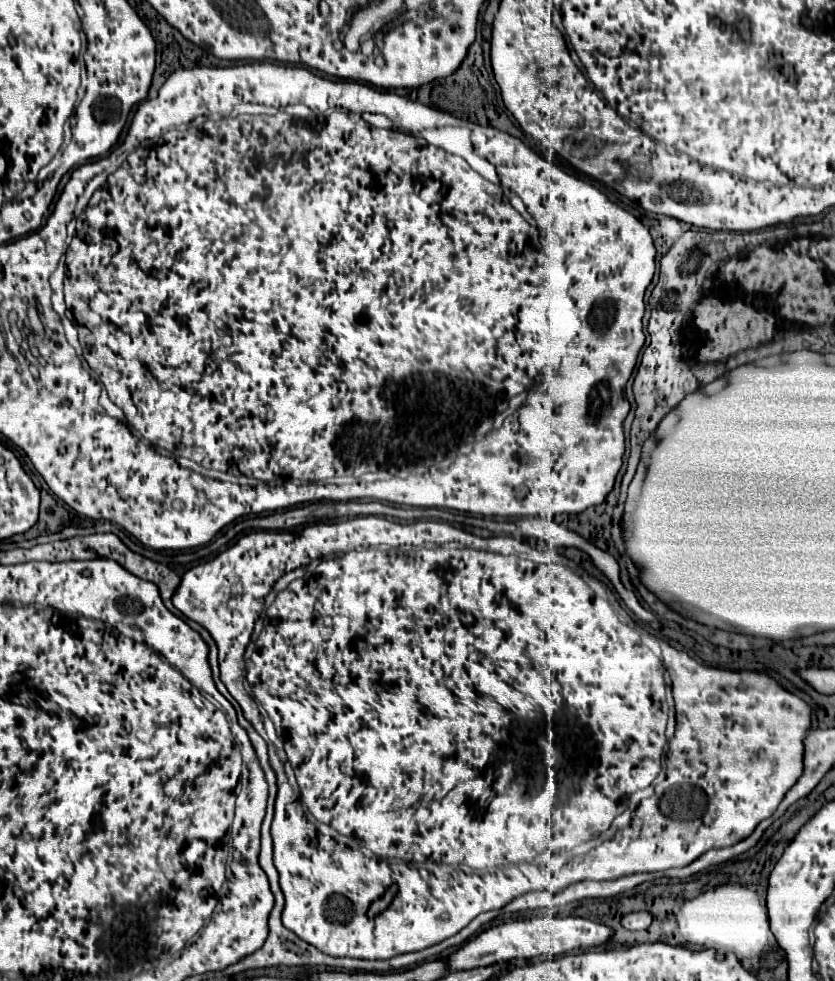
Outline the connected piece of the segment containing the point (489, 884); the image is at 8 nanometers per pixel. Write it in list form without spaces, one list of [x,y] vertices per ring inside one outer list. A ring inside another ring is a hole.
[[[368,515],[368,516],[358,516],[358,518],[350,518],[350,519],[340,519],[340,520],[338,520],[338,521],[336,521],[336,522],[334,522],[334,524],[312,524],[312,526],[306,526],[306,528],[304,528],[304,530],[298,530],[298,532],[290,532],[290,531],[265,531],[265,530],[257,530],[257,531],[252,531],[252,532],[250,532],[250,534],[246,534],[246,536],[242,536],[242,538],[240,538],[240,540],[238,540],[238,542],[236,542],[236,544],[234,544],[234,546],[230,546],[230,548],[228,548],[228,550],[224,550],[224,552],[222,552],[222,554],[218,554],[218,556],[216,556],[216,558],[212,558],[212,560],[210,560],[210,562],[204,562],[204,564],[198,564],[198,566],[194,566],[194,568],[190,568],[190,570],[186,570],[186,572],[184,572],[184,576],[182,576],[182,584],[180,584],[180,586],[178,586],[178,592],[174,592],[174,600],[172,600],[172,604],[174,604],[174,606],[176,606],[176,608],[178,608],[178,610],[180,610],[180,612],[182,612],[182,614],[184,614],[184,616],[188,616],[188,618],[190,618],[190,620],[194,620],[194,622],[198,622],[198,624],[202,624],[202,626],[204,626],[204,628],[206,628],[206,630],[208,630],[208,632],[209,632],[209,633],[210,633],[210,635],[211,635],[211,637],[212,637],[212,638],[213,638],[213,639],[214,639],[214,641],[215,641],[215,643],[216,643],[216,645],[217,645],[217,648],[218,648],[218,662],[219,662],[219,669],[220,669],[220,680],[222,680],[222,682],[224,682],[224,684],[226,684],[226,688],[228,688],[228,692],[230,692],[230,694],[232,694],[232,696],[234,696],[234,698],[236,698],[236,702],[238,702],[238,704],[240,704],[240,706],[242,706],[242,712],[244,712],[244,718],[246,718],[246,720],[248,720],[248,722],[250,722],[250,724],[252,724],[252,726],[254,726],[254,728],[256,728],[256,732],[258,732],[258,734],[267,734],[267,737],[268,737],[268,739],[269,739],[269,740],[271,740],[271,741],[273,741],[273,744],[274,744],[274,746],[275,746],[275,747],[276,747],[276,749],[277,749],[277,755],[278,755],[278,756],[279,756],[279,758],[280,758],[280,760],[281,760],[281,761],[282,761],[282,762],[283,762],[283,763],[284,763],[284,768],[287,768],[287,767],[288,767],[288,766],[292,766],[292,768],[294,768],[294,774],[296,774],[296,778],[295,778],[295,776],[294,776],[294,774],[291,774],[291,775],[290,775],[290,774],[289,774],[289,775],[288,775],[288,778],[289,778],[289,782],[290,782],[290,783],[291,783],[291,784],[294,784],[294,785],[296,785],[296,780],[298,780],[298,786],[300,786],[300,796],[298,796],[298,794],[296,794],[296,792],[294,792],[294,790],[292,790],[292,786],[290,786],[290,784],[288,784],[288,778],[286,778],[286,774],[284,774],[284,770],[282,770],[282,762],[280,762],[280,760],[276,760],[276,752],[274,752],[274,748],[268,748],[268,750],[270,750],[270,766],[272,766],[272,768],[274,768],[274,772],[276,772],[276,776],[278,776],[278,796],[276,796],[276,810],[274,810],[274,820],[272,820],[272,838],[274,838],[274,866],[276,866],[276,870],[278,870],[278,874],[280,874],[280,888],[282,888],[282,892],[284,892],[284,898],[286,898],[286,906],[284,906],[284,912],[282,912],[282,924],[284,924],[284,926],[286,926],[286,928],[288,928],[288,930],[292,930],[292,932],[294,932],[294,934],[296,934],[296,936],[300,936],[300,938],[302,938],[302,940],[304,940],[304,942],[308,942],[308,944],[312,944],[312,946],[316,946],[316,948],[318,948],[318,950],[320,950],[320,952],[326,952],[326,954],[328,954],[328,956],[340,956],[340,958],[342,958],[342,956],[348,956],[348,958],[366,958],[366,960],[388,960],[388,958],[394,958],[394,956],[398,956],[398,954],[406,954],[406,952],[418,952],[418,950],[424,950],[424,948],[428,948],[428,946],[434,946],[434,944],[438,944],[438,942],[442,942],[442,940],[446,940],[446,938],[448,938],[448,936],[454,936],[454,934],[456,934],[456,932],[460,932],[460,930],[462,930],[462,928],[464,928],[464,926],[466,926],[466,924],[468,924],[468,922],[470,922],[470,920],[474,920],[474,916],[478,916],[478,914],[482,914],[482,912],[488,912],[488,910],[498,910],[498,908],[502,908],[502,906],[506,906],[506,904],[508,904],[508,902],[512,902],[512,900],[514,900],[514,898],[516,898],[516,896],[522,896],[522,894],[526,894],[526,892],[530,892],[530,890],[546,890],[546,892],[560,892],[560,890],[564,890],[564,888],[566,888],[566,886],[570,886],[570,884],[574,884],[574,882],[608,882],[608,880],[616,880],[616,878],[618,878],[618,876],[630,876],[630,874],[642,874],[642,872],[656,872],[656,870],[668,870],[668,868],[680,868],[680,866],[686,866],[686,864],[690,864],[690,862],[694,862],[694,860],[696,860],[696,858],[698,858],[698,856],[702,856],[702,854],[704,854],[704,852],[708,852],[708,850],[710,850],[710,848],[726,848],[726,846],[730,846],[730,844],[738,844],[738,840],[744,840],[744,836],[750,836],[750,834],[752,834],[752,832],[754,832],[754,828],[756,828],[756,824],[758,824],[758,822],[762,822],[762,820],[766,820],[766,818],[768,818],[768,816],[770,816],[770,814],[774,814],[774,812],[776,812],[776,808],[778,808],[778,804],[780,804],[780,802],[782,802],[782,798],[784,798],[784,796],[786,796],[786,792],[788,792],[788,790],[790,790],[790,788],[792,788],[792,784],[796,784],[796,782],[798,782],[798,776],[802,776],[802,766],[804,766],[804,764],[802,764],[802,758],[804,758],[804,740],[806,740],[806,736],[808,736],[808,732],[810,732],[810,726],[812,726],[812,710],[810,710],[810,706],[808,706],[808,704],[806,704],[806,702],[804,702],[804,700],[802,700],[802,698],[798,698],[798,696],[794,696],[794,694],[792,694],[792,692],[788,692],[788,690],[784,690],[784,688],[782,688],[782,686],[780,686],[780,684],[778,684],[778,682],[776,682],[776,680],[774,680],[774,678],[770,678],[770,676],[768,676],[768,674],[760,674],[760,672],[748,672],[748,670],[744,670],[744,672],[734,672],[734,670],[722,670],[722,668],[712,668],[712,666],[702,666],[702,664],[698,664],[698,662],[696,662],[696,660],[692,660],[692,658],[690,658],[690,656],[688,656],[688,654],[686,654],[686,652],[682,652],[682,650],[676,650],[676,648],[674,648],[674,646],[670,646],[670,644],[668,644],[668,642],[662,642],[662,649],[661,649],[661,646],[660,646],[660,642],[659,642],[659,640],[660,640],[660,639],[661,639],[661,638],[658,638],[658,637],[655,637],[655,636],[653,636],[653,635],[651,635],[651,634],[649,634],[649,633],[648,633],[648,632],[647,632],[647,631],[645,631],[645,630],[644,630],[644,629],[643,629],[643,628],[642,628],[642,627],[641,627],[641,626],[639,626],[639,625],[638,625],[638,624],[637,624],[637,623],[636,623],[636,622],[635,622],[635,621],[634,621],[634,620],[633,620],[633,619],[632,619],[632,617],[631,617],[631,614],[630,614],[630,613],[629,613],[629,612],[628,612],[628,611],[627,611],[627,610],[625,610],[625,609],[623,609],[623,608],[622,608],[622,607],[621,607],[621,605],[620,605],[620,603],[619,603],[619,602],[618,602],[618,600],[617,600],[617,598],[616,598],[616,596],[615,596],[615,594],[614,594],[614,593],[613,593],[613,592],[611,592],[611,591],[610,591],[610,590],[609,590],[609,589],[608,589],[608,587],[607,587],[607,586],[606,586],[606,585],[605,585],[605,584],[604,584],[604,583],[602,583],[602,582],[601,582],[601,581],[599,581],[599,580],[598,580],[598,579],[596,579],[596,578],[595,578],[595,577],[593,577],[593,576],[591,576],[591,575],[589,575],[589,574],[588,574],[588,573],[586,573],[586,572],[585,572],[585,571],[583,571],[583,570],[582,570],[582,569],[581,569],[581,568],[580,568],[580,567],[579,567],[579,566],[577,566],[577,565],[576,565],[576,564],[575,564],[575,563],[574,563],[574,562],[573,562],[573,561],[572,561],[572,560],[570,560],[570,559],[568,559],[568,558],[566,558],[566,557],[565,557],[565,556],[564,556],[564,555],[562,555],[562,554],[559,554],[559,552],[558,552],[558,553],[556,553],[556,551],[555,551],[555,550],[554,550],[554,551],[552,551],[552,552],[550,552],[550,551],[549,551],[549,554],[548,554],[548,552],[542,552],[542,550],[538,550],[538,556],[540,556],[540,560],[522,560],[522,558],[518,558],[518,556],[514,556],[514,554],[508,554],[508,556],[504,556],[504,552],[502,552],[502,554],[498,554],[498,552],[482,552],[482,550],[474,550],[474,548],[472,548],[472,546],[470,546],[470,544],[482,544],[482,542],[488,542],[488,540],[484,540],[484,538],[478,538],[478,536],[476,536],[476,535],[474,535],[474,534],[471,534],[471,533],[469,533],[469,532],[466,532],[466,531],[464,531],[464,530],[460,530],[460,528],[454,528],[454,526],[452,526],[452,524],[448,524],[448,522],[438,522],[438,520],[416,520],[416,521],[410,521],[410,522],[397,522],[397,521],[395,521],[395,520],[392,520],[392,519],[390,519],[390,518],[387,518],[387,517],[383,517],[383,516],[375,516],[375,515]],[[322,556],[330,556],[330,558],[328,558],[328,560],[320,560],[320,564],[319,564],[319,561],[313,561],[313,562],[312,562],[312,563],[311,563],[311,564],[310,564],[310,565],[309,565],[309,566],[306,566],[306,567],[300,567],[300,568],[298,568],[298,566],[302,566],[302,564],[308,564],[308,562],[310,562],[310,560],[312,560],[312,558],[322,558]],[[266,595],[267,595],[267,597],[266,597],[266,598],[265,598],[265,600],[274,600],[274,599],[275,599],[275,597],[276,597],[276,600],[274,600],[274,604],[272,604],[272,606],[268,606],[268,608],[266,608],[266,620],[268,620],[268,622],[270,622],[270,626],[272,626],[272,628],[270,628],[270,630],[268,630],[268,632],[266,632],[266,630],[262,630],[262,629],[263,629],[263,620],[262,620],[262,618],[258,618],[258,617],[259,617],[259,616],[260,616],[260,615],[261,615],[261,614],[262,614],[262,613],[263,613],[263,611],[262,611],[262,610],[264,610],[264,605],[263,605],[263,603],[264,603],[264,600],[263,600],[263,599],[264,599],[264,597],[265,597],[265,596],[266,596]],[[664,672],[666,672],[666,676],[667,676],[667,679],[668,679],[668,682],[671,682],[671,681],[670,681],[670,680],[672,680],[672,682],[671,682],[671,685],[672,685],[672,694],[674,694],[674,702],[676,702],[676,734],[674,734],[674,738],[672,738],[672,740],[670,740],[670,752],[668,752],[668,760],[666,760],[666,766],[668,766],[668,772],[666,772],[666,780],[664,780],[664,782],[660,782],[660,784],[656,784],[656,792],[654,792],[654,796],[652,796],[652,798],[646,798],[646,802],[640,802],[640,806],[638,806],[638,808],[636,808],[636,812],[634,812],[634,816],[632,816],[632,824],[630,824],[630,826],[628,826],[628,828],[626,828],[626,830],[622,830],[622,831],[619,831],[619,832],[617,832],[617,833],[616,833],[616,836],[614,836],[614,838],[612,838],[612,840],[603,840],[603,839],[604,839],[604,837],[600,837],[600,834],[604,834],[604,832],[606,832],[606,830],[608,830],[608,828],[610,828],[610,826],[612,826],[612,820],[614,820],[614,818],[616,818],[616,816],[618,816],[618,812],[620,812],[620,806],[622,806],[622,802],[624,802],[624,800],[626,800],[626,798],[628,798],[628,796],[630,796],[630,794],[632,794],[632,792],[636,792],[636,790],[642,790],[642,788],[648,788],[648,786],[650,786],[650,784],[652,784],[652,782],[654,782],[654,778],[656,778],[656,776],[658,776],[658,774],[660,774],[660,770],[662,770],[662,752],[664,752],[664,746],[666,746],[666,736],[664,736],[664,730],[666,730],[666,724],[668,724],[668,704],[666,704],[666,684],[664,684]],[[253,694],[254,694],[254,696],[256,696],[256,700],[258,700],[258,702],[260,702],[260,704],[262,704],[262,706],[264,706],[264,710],[266,710],[266,712],[268,712],[268,715],[267,715],[267,713],[266,713],[266,712],[265,712],[265,711],[264,711],[264,710],[261,710],[261,713],[262,713],[262,716],[263,716],[263,722],[264,722],[264,724],[262,724],[262,716],[260,716],[260,712],[258,712],[258,704],[256,704],[256,702],[254,702],[254,699],[255,699],[255,698],[254,698],[254,696],[253,696]],[[684,796],[692,796],[692,800],[694,800],[694,802],[692,802],[692,804],[696,804],[696,808],[694,808],[694,806],[692,806],[692,808],[690,808],[690,806],[688,806],[688,808],[686,808],[686,804],[688,804],[688,802],[686,802],[686,800],[684,800]],[[302,802],[304,802],[304,806],[306,806],[306,808],[308,808],[308,812],[310,812],[310,814],[312,814],[312,816],[314,816],[314,818],[316,818],[316,820],[318,820],[318,822],[322,822],[322,824],[328,824],[328,826],[332,826],[332,828],[334,828],[334,830],[336,830],[336,834],[322,834],[322,832],[318,832],[318,828],[316,828],[316,824],[312,824],[312,822],[308,822],[308,820],[306,820],[306,816],[304,816],[304,808],[302,808]],[[346,836],[350,836],[350,838],[354,838],[354,840],[358,840],[358,846],[350,846],[350,840],[346,840]],[[386,894],[388,894],[388,896],[390,896],[390,900],[388,900],[388,904],[386,904],[386,906],[384,906],[384,908],[382,908],[382,910],[376,910],[376,912],[372,912],[372,906],[374,906],[374,902],[378,902],[378,900],[382,900],[382,898],[384,898],[384,896],[386,896]]]

